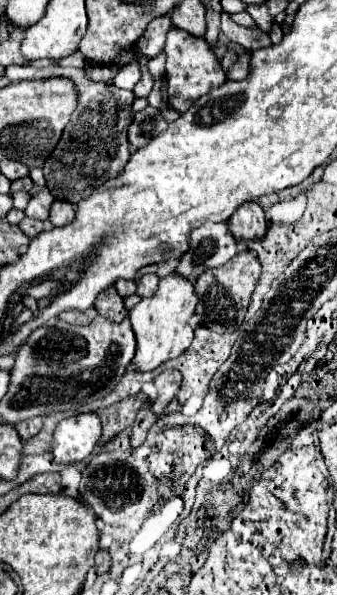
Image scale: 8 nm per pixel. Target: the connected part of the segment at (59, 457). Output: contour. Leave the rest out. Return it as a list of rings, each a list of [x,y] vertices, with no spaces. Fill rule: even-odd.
[[[90,412],[62,420],[54,430],[54,462],[62,466],[84,462],[94,452],[100,430],[100,418]]]

